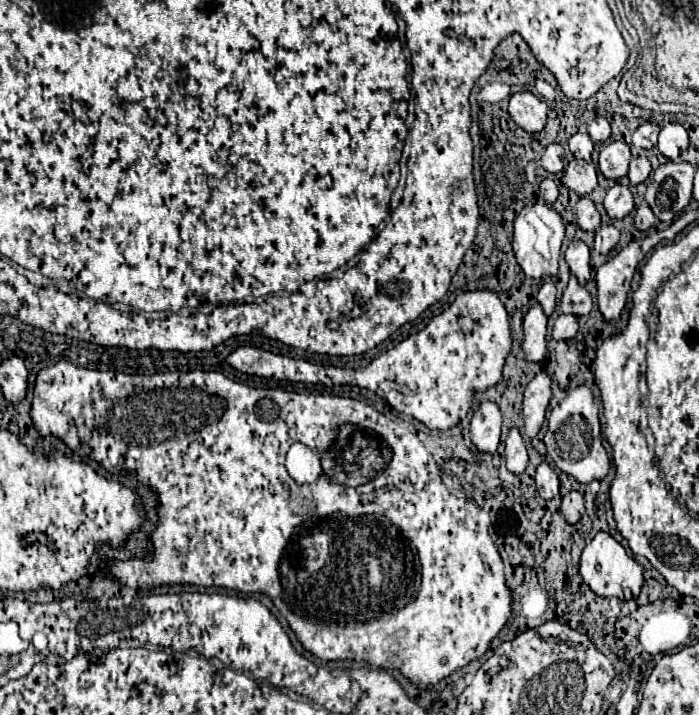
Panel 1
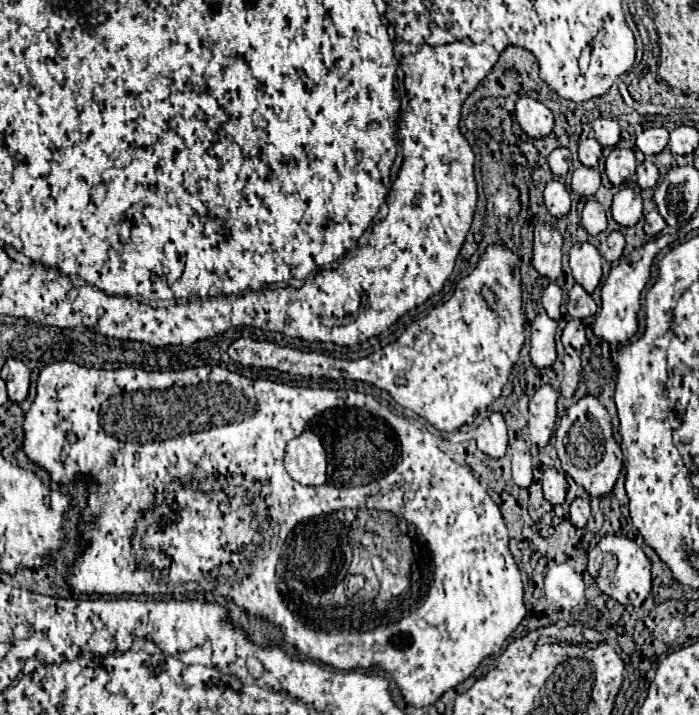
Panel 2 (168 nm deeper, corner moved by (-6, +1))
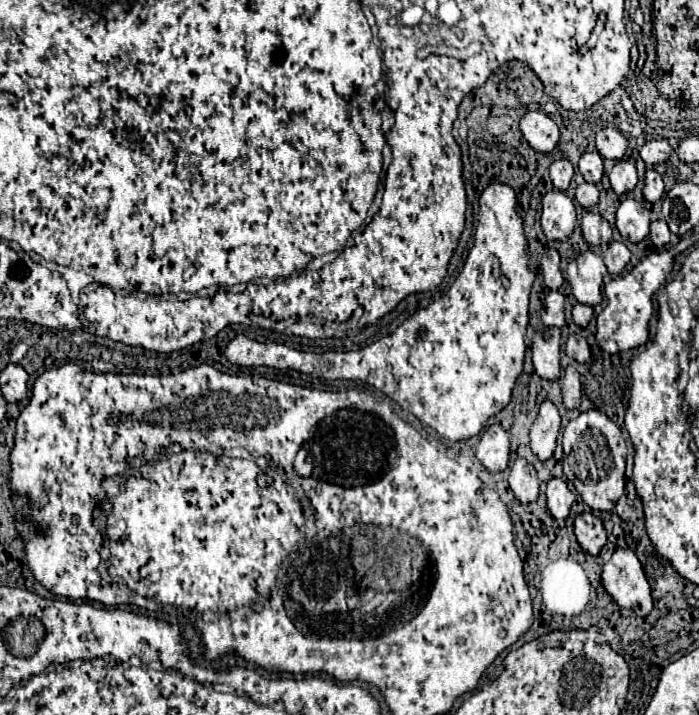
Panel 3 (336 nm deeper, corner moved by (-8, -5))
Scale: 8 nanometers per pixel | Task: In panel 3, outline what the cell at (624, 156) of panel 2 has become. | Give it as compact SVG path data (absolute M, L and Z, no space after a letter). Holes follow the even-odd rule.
M629 159L629 161L617 161L615 167L609 173L609 181L611 181L611 187L613 187L613 191L617 195L633 191L635 185L637 185L635 161L633 159Z

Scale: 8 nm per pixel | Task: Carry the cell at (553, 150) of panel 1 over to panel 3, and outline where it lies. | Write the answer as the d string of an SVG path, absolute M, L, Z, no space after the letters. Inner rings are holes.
M569 159L553 161L551 167L549 167L549 171L551 171L551 181L553 181L553 185L555 185L557 189L565 191L565 189L569 187L571 179L573 179L573 165L571 165L571 161L569 161Z

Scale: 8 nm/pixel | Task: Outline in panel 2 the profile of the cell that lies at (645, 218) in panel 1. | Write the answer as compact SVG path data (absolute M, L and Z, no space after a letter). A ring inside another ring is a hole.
M651 211L645 215L645 233L647 235L655 237L663 231L663 227L665 227L665 219L659 215L659 211Z

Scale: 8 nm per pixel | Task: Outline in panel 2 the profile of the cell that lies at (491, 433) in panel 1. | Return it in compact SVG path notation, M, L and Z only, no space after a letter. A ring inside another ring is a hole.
M491 413L479 427L477 427L477 447L493 457L501 459L507 451L507 425L501 413Z

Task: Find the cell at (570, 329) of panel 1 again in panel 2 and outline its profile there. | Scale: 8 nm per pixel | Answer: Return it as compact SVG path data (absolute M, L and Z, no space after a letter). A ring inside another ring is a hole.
M569 319L567 327L563 329L563 335L561 335L561 341L563 345L571 345L573 349L581 351L581 347L587 343L586 327L579 321L579 319Z

